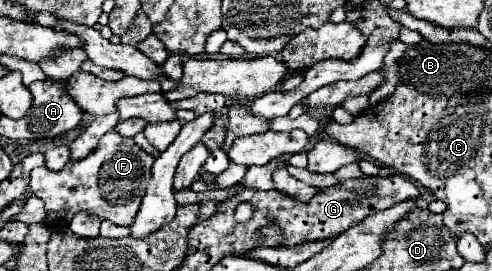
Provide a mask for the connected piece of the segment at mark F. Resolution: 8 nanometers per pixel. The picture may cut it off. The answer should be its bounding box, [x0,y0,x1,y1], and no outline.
[29,133,153,231]

